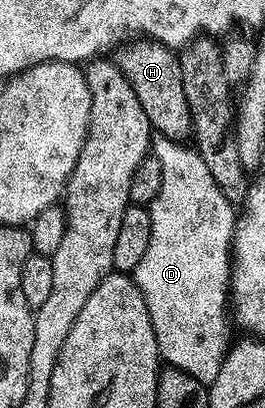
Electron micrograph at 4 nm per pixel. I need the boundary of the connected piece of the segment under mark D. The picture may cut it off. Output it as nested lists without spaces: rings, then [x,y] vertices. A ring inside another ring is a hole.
[[[156,137],[153,142],[153,156],[161,164],[161,188],[157,196],[149,207],[151,211],[151,231],[149,232],[149,248],[145,248],[145,256],[141,256],[141,264],[133,271],[133,277],[137,288],[143,294],[145,304],[149,308],[149,320],[153,320],[153,332],[157,340],[159,357],[164,363],[170,366],[176,366],[181,372],[193,376],[193,380],[210,384],[217,380],[217,372],[221,372],[221,364],[225,360],[229,347],[232,345],[233,337],[227,331],[227,322],[229,326],[229,298],[227,302],[227,281],[233,278],[233,251],[231,248],[231,237],[235,233],[235,220],[237,217],[236,207],[217,188],[217,180],[213,180],[205,160],[201,160],[199,151],[194,145],[184,144],[182,141],[174,138]]]

